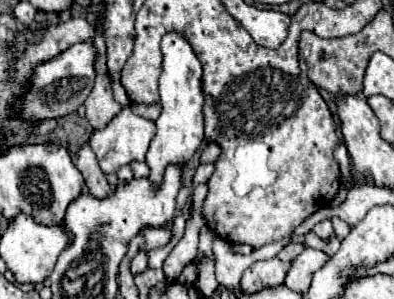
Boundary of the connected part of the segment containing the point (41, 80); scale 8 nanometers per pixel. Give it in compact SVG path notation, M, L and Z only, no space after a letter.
M84 41L84 43L76 43L72 45L68 51L60 53L58 57L54 57L52 61L40 65L32 77L32 85L30 85L30 93L26 93L22 97L22 117L32 119L32 121L40 121L40 119L50 119L50 117L64 117L68 113L74 113L84 99L88 97L88 93L94 87L94 79L96 79L96 47L92 41Z

